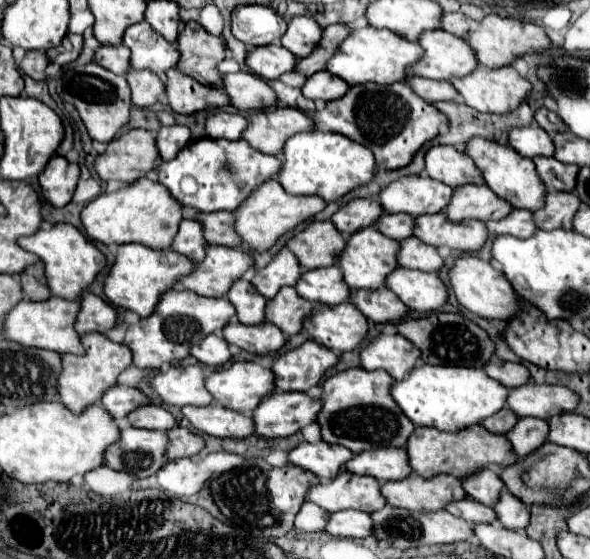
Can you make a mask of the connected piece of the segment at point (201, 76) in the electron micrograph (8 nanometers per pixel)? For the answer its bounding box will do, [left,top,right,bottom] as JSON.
[178,21,226,87]

